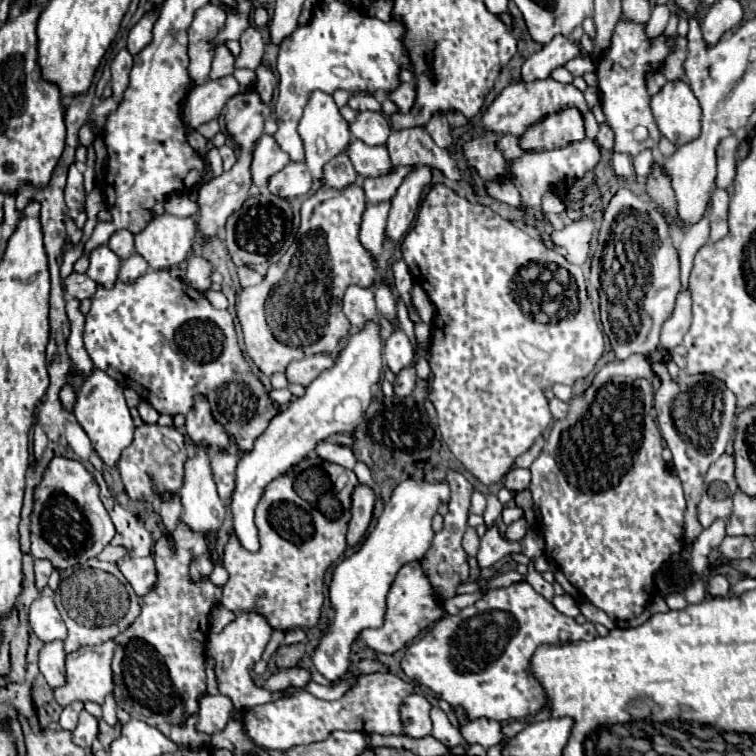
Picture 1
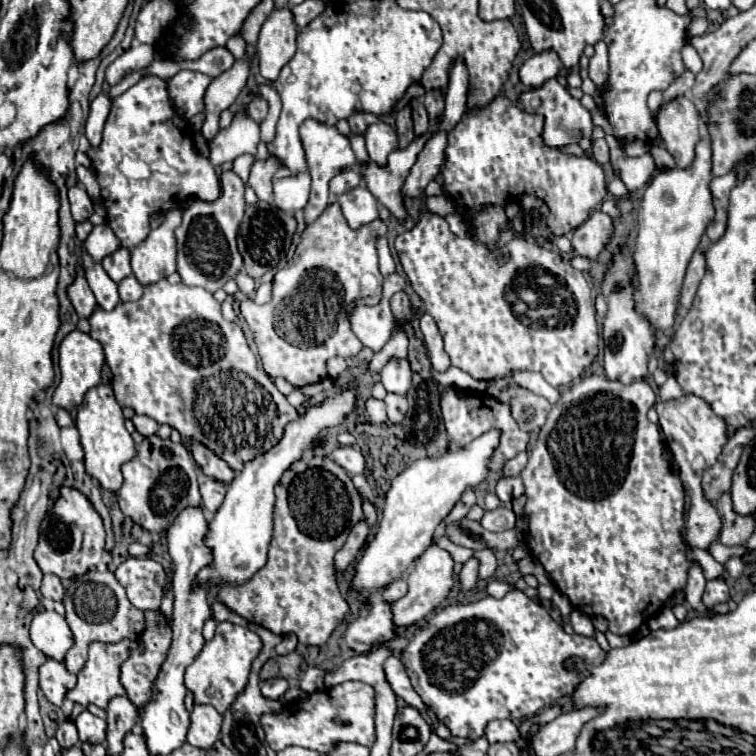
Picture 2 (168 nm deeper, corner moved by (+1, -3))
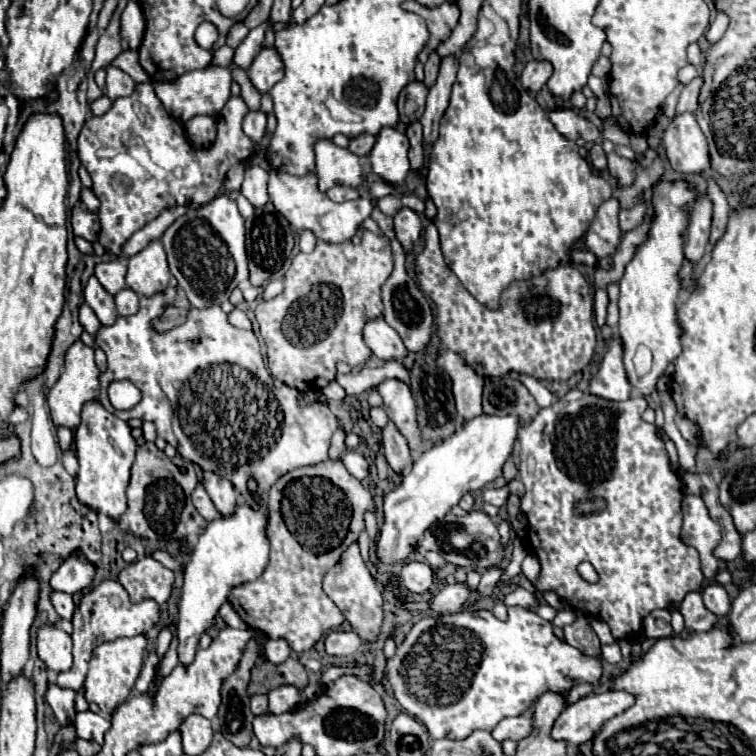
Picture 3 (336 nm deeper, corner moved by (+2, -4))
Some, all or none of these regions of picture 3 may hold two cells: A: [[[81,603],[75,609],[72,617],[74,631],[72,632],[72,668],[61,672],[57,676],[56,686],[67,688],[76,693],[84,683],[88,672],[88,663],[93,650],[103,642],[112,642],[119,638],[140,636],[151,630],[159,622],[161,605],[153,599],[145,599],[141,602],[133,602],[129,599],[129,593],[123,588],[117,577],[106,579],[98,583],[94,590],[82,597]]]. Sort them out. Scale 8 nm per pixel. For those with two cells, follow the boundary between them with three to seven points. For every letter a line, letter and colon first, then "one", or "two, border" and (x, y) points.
A: one

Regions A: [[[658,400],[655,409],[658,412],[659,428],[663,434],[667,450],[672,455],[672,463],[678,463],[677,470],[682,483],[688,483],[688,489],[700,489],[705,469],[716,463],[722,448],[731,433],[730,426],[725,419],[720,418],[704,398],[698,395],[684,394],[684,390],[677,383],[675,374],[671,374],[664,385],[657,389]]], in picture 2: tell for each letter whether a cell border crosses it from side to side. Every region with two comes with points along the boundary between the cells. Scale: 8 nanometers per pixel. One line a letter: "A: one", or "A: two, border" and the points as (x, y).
A: two, border (685, 394), (667, 400), (658, 399)

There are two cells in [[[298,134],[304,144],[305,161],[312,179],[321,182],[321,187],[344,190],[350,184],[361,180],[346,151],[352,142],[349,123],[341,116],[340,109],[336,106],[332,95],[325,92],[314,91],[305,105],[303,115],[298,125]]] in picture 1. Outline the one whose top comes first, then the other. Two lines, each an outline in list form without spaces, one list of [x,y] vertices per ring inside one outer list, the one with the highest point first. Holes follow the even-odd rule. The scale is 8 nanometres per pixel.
[[[321,91],[311,93],[309,103],[305,105],[303,115],[300,118],[298,134],[304,144],[304,164],[309,170],[312,179],[319,180],[321,187],[325,187],[324,166],[335,156],[346,152],[353,139],[349,123],[341,116],[340,109],[336,106],[332,95]]]
[[[346,152],[335,156],[324,166],[324,178],[327,187],[340,191],[361,180]]]

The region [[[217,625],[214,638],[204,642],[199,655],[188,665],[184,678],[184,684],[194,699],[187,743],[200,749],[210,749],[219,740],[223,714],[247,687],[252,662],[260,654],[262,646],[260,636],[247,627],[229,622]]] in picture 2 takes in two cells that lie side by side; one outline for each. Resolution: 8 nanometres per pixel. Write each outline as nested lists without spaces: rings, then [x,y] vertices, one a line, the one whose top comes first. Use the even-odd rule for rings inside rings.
[[[229,622],[217,624],[214,638],[205,641],[202,650],[185,671],[184,684],[193,693],[194,704],[210,704],[224,714],[237,695],[248,685],[252,662],[260,654],[260,636],[247,627]]]
[[[194,704],[190,714],[187,743],[200,749],[210,749],[219,740],[223,714],[213,705]]]

